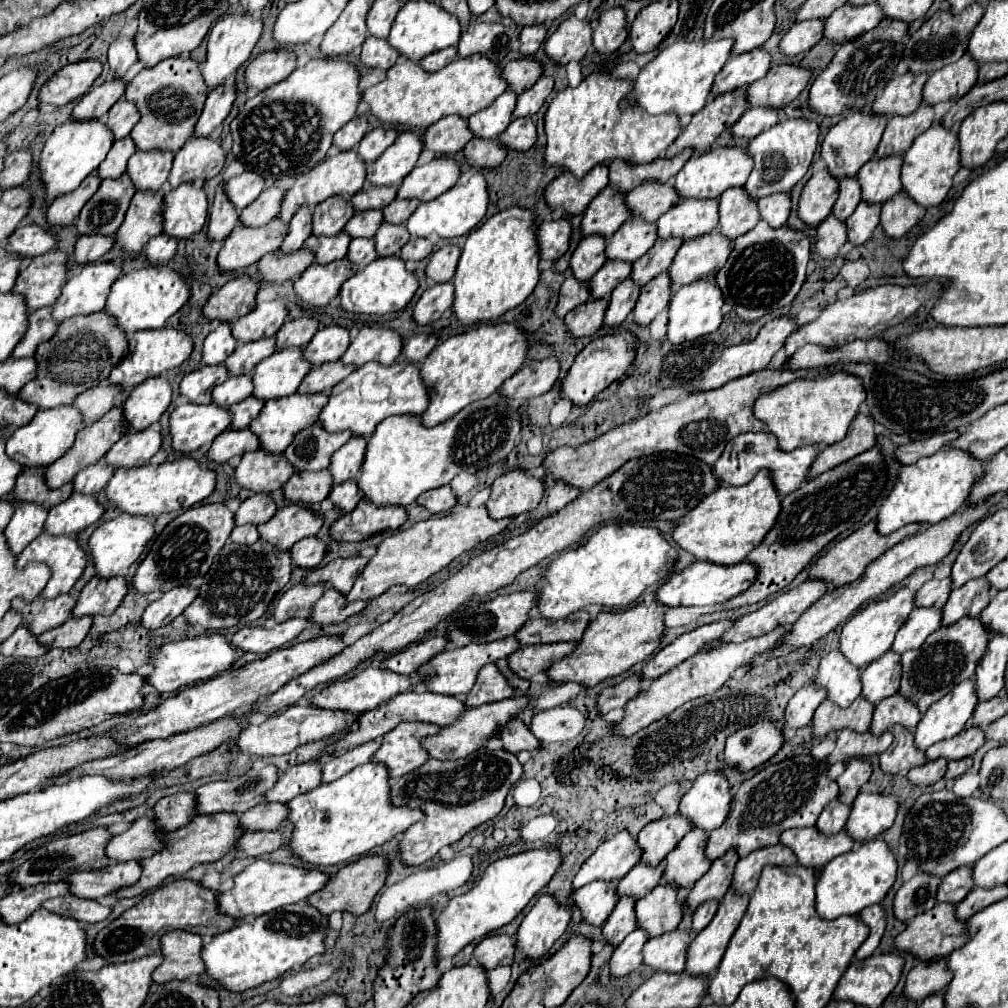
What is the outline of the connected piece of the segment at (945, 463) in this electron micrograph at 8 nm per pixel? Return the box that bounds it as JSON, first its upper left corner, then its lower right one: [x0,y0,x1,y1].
[877,450,985,534]

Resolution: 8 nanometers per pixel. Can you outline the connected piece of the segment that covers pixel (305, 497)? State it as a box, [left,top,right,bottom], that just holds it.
[283,470,333,504]

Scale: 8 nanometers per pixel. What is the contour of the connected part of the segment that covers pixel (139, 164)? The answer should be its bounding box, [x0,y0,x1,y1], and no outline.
[127,150,173,190]

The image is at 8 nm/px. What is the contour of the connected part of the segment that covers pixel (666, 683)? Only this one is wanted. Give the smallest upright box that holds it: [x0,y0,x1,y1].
[613,628,785,738]

